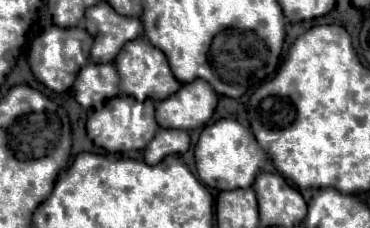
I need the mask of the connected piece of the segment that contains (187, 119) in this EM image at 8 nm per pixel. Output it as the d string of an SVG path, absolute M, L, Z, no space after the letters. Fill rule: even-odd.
M198 78L156 104L156 122L162 128L200 128L212 118L216 102L218 94L212 86Z

